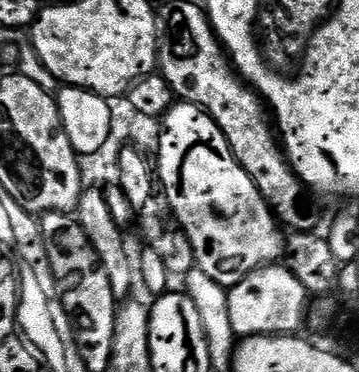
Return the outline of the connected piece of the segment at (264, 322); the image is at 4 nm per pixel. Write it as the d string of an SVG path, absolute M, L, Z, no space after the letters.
M275 264L254 270L240 284L229 287L228 316L232 316L235 335L297 335L308 314L308 295L304 284L285 265Z

